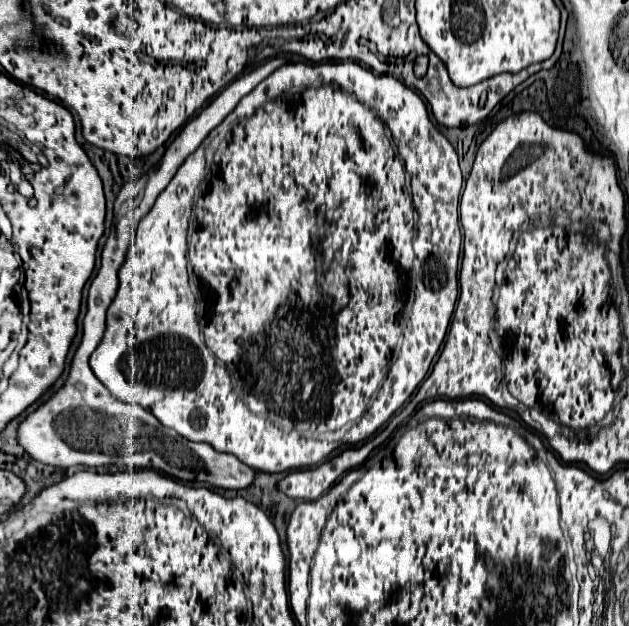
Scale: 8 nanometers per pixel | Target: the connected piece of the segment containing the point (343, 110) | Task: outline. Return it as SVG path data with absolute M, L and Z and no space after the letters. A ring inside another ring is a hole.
M358 62L284 64L266 80L262 80L254 92L244 96L236 107L226 117L229 118L227 122L234 126L216 148L214 158L208 164L206 176L204 176L205 146L216 136L215 131L210 133L208 140L202 143L196 152L192 152L184 160L182 168L170 180L168 188L160 192L156 204L140 220L140 224L136 224L132 246L118 272L120 286L108 308L106 334L102 338L104 348L102 354L100 346L92 352L90 368L114 398L142 406L144 410L152 412L162 426L174 428L182 438L192 442L206 442L216 452L234 454L238 460L242 460L254 470L274 474L274 472L288 472L296 468L316 466L342 444L358 444L370 438L398 408L402 408L402 404L412 396L416 386L426 378L430 364L444 342L456 304L456 268L462 246L458 204L460 204L460 188L464 178L458 166L456 150L446 140L446 136L440 134L438 128L432 124L424 100L412 88L404 86L400 80L392 76L374 76L368 68L360 66ZM187 252L192 272L198 278L196 280L200 292L198 298L192 294L188 286ZM410 266L412 266L412 276L408 280L414 282L416 296L410 312L406 312L406 318L402 318L404 314L402 292L406 284L406 268ZM228 372L232 372L232 376L240 376L244 384L256 384L256 388L272 388L272 402L268 402L268 412L250 412L248 392L236 392L232 388ZM348 422L358 422L356 430L350 430L350 438L343 436L336 442L324 438L326 432L340 430Z

